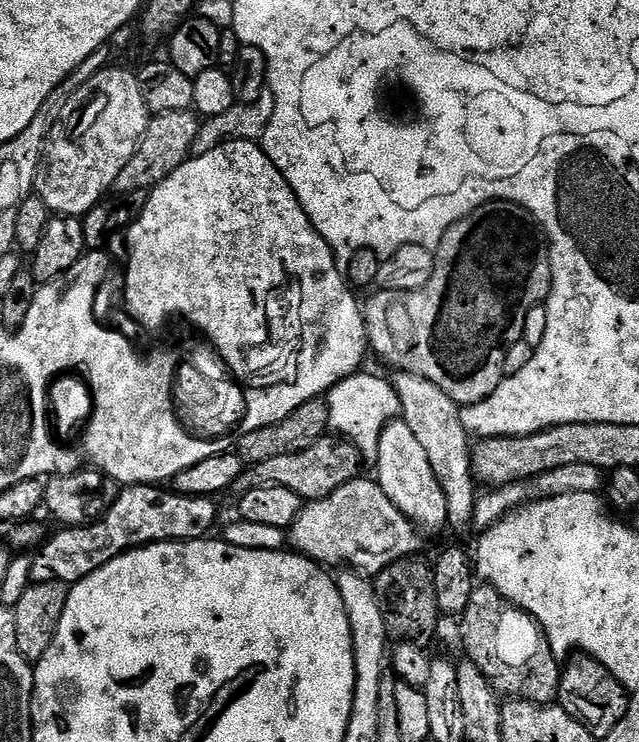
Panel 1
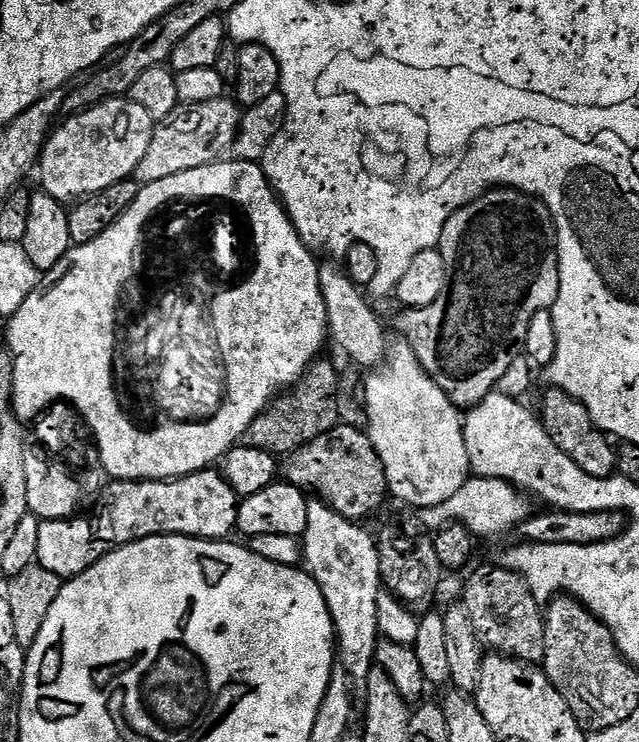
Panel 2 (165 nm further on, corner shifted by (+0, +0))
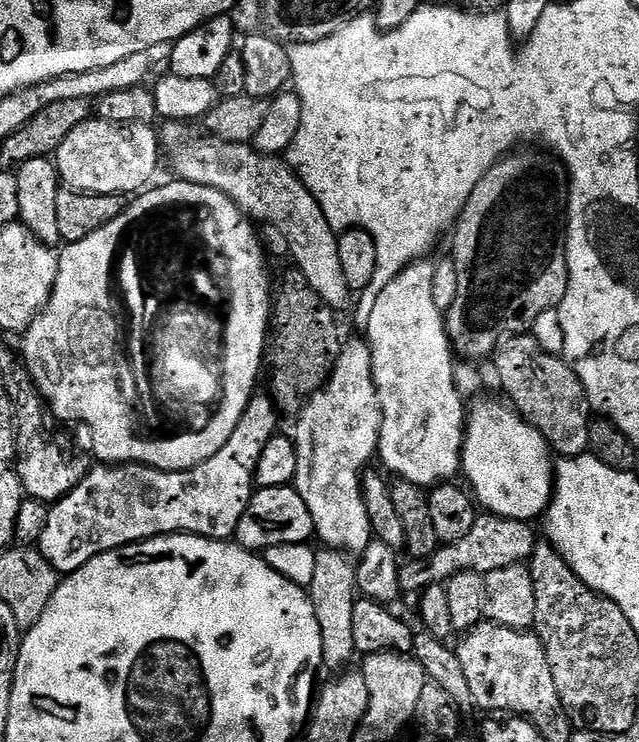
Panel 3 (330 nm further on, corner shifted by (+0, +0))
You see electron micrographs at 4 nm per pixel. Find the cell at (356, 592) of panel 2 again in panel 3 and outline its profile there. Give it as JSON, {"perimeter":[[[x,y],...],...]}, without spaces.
{"perimeter":[[[363,339],[345,343],[327,382],[308,400],[295,424],[298,470],[294,487],[310,506],[319,543],[339,552],[364,552],[374,535],[361,477],[380,446],[382,410],[372,373],[372,351]]]}

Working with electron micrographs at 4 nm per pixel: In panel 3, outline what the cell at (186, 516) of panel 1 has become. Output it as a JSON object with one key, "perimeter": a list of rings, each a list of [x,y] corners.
{"perimeter":[[[253,395],[252,401],[239,420],[234,434],[230,434],[230,442],[214,454],[214,458],[206,458],[198,466],[185,472],[164,472],[161,468],[150,468],[146,464],[118,464],[115,466],[96,466],[82,478],[82,482],[70,494],[55,501],[49,507],[49,520],[38,543],[40,552],[61,574],[76,572],[90,558],[115,548],[124,548],[127,544],[140,544],[143,540],[153,540],[156,536],[205,536],[208,540],[231,541],[236,535],[238,522],[242,522],[242,514],[246,514],[246,506],[252,501],[252,493],[256,483],[256,467],[258,458],[262,458],[262,450],[270,442],[270,438],[278,435],[276,428],[282,421],[281,413],[271,395]]]}

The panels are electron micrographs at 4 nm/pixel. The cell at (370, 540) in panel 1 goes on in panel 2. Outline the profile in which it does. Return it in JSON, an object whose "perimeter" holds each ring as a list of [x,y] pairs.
{"perimeter":[[[473,475],[454,494],[454,498],[446,498],[444,504],[439,504],[433,508],[425,508],[419,513],[420,520],[428,530],[439,530],[445,528],[447,524],[461,524],[466,526],[473,537],[480,536],[500,536],[503,532],[519,529],[520,525],[533,515],[533,501],[527,495],[523,496],[521,489],[517,485],[508,483],[507,480],[492,476]]]}

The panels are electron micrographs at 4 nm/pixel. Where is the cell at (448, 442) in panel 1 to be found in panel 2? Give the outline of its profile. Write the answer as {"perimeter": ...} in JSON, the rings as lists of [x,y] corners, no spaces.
{"perimeter":[[[326,262],[320,264],[320,285],[328,307],[329,333],[333,342],[335,340],[343,352],[360,367],[368,368],[367,370],[378,368],[387,359],[388,341],[386,342],[384,328],[361,285],[353,282],[339,263]]]}

